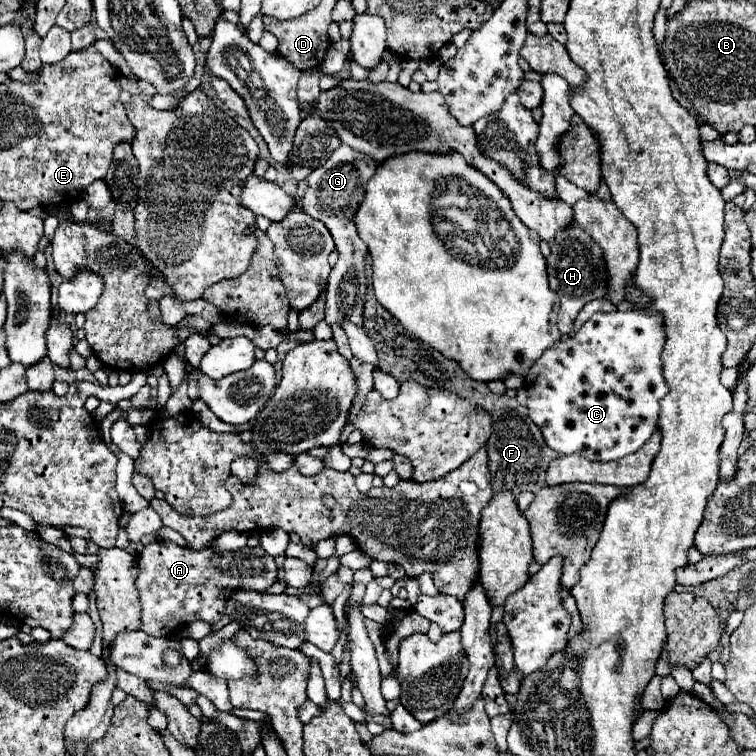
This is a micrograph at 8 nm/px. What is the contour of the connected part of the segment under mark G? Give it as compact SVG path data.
M341 144L331 158L313 170L307 176L309 188L307 194L303 196L303 210L311 214L313 218L321 220L333 240L335 248L339 250L339 262L331 270L329 284L327 284L327 294L325 294L325 322L327 324L341 324L345 320L363 326L363 300L365 300L365 290L367 290L367 278L365 278L365 256L367 256L367 246L359 238L355 224L353 224L353 212L357 210L357 204L361 204L361 196L365 192L365 184L369 176L373 176L377 168L377 162L369 156L363 156L361 152L355 152L353 148Z

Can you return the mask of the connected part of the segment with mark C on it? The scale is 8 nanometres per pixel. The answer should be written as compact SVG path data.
M635 310L593 314L575 336L555 342L525 376L527 408L547 446L559 454L615 460L639 450L655 432L659 400L669 392L661 374L663 320Z

